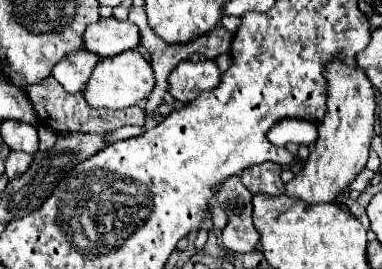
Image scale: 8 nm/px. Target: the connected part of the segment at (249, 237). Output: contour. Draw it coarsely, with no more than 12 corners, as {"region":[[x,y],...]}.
{"region":[[238,175],[220,185],[216,203],[228,211],[224,247],[254,251],[252,193]]}

